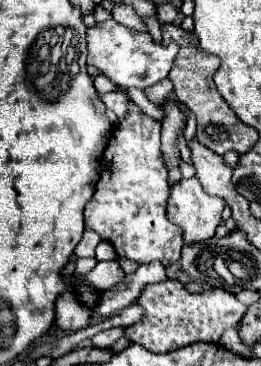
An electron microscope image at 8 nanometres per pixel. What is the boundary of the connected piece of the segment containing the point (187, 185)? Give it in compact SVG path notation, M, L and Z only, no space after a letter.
M195 177L181 179L171 187L167 215L183 229L185 243L197 243L213 237L221 223L223 209L225 201L209 195Z

